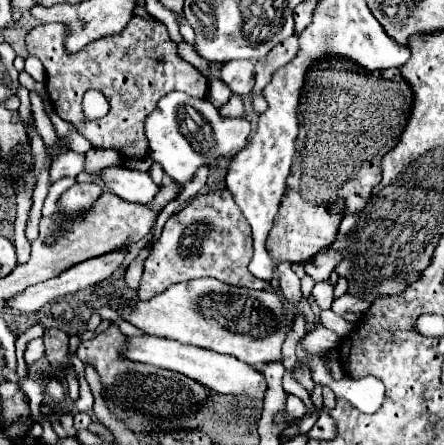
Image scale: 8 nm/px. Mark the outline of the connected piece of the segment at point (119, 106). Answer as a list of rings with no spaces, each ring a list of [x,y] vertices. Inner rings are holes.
[[[135,16],[125,28],[123,32],[115,34],[115,36],[109,36],[109,38],[99,38],[99,40],[93,40],[89,42],[83,50],[75,52],[75,54],[69,54],[65,50],[65,34],[67,34],[67,26],[61,24],[61,22],[53,22],[53,24],[41,24],[41,26],[35,26],[27,32],[25,36],[25,46],[29,50],[29,54],[37,56],[43,66],[45,66],[45,74],[47,74],[47,80],[45,80],[45,88],[47,88],[47,96],[55,108],[55,112],[71,122],[77,132],[81,136],[85,136],[93,148],[99,148],[99,150],[117,150],[123,158],[129,158],[129,160],[143,160],[147,154],[149,154],[149,142],[145,138],[145,118],[151,114],[151,110],[157,106],[157,102],[173,92],[173,90],[181,90],[193,98],[207,98],[207,90],[209,90],[209,84],[207,84],[207,78],[197,70],[193,68],[189,62],[185,62],[179,52],[177,52],[177,44],[169,38],[167,34],[167,28],[165,24],[161,22],[147,22],[139,16]],[[87,90],[101,90],[105,94],[105,98],[109,100],[109,112],[105,118],[99,118],[95,122],[89,122],[87,118],[83,118],[83,110],[81,110],[81,100],[83,100],[83,94]]]

